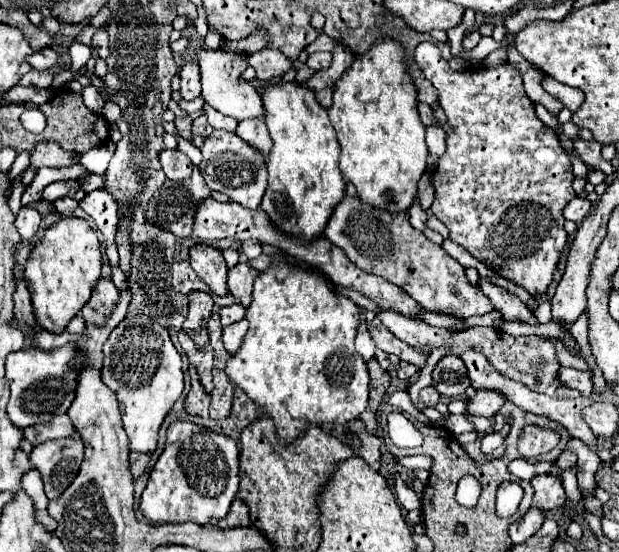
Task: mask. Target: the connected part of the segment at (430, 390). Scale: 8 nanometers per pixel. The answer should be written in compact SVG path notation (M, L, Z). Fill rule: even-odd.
M426 387L420 391L420 403L424 403L426 407L436 407L440 401L440 395L434 387Z

